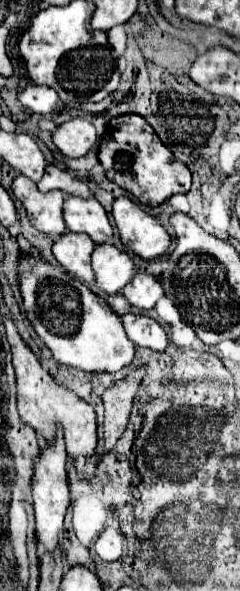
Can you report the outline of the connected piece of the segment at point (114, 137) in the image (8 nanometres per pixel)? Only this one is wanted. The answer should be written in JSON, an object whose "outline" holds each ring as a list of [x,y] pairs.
{"outline":[[[138,114],[116,116],[108,122],[108,128],[102,136],[102,144],[98,148],[98,160],[100,160],[108,180],[112,180],[120,188],[128,190],[130,194],[134,194],[138,198],[138,202],[144,204],[144,206],[160,206],[172,194],[184,194],[184,192],[190,190],[190,170],[188,170],[188,166],[174,158],[174,154],[160,142],[156,132],[152,130],[152,126]]]}

